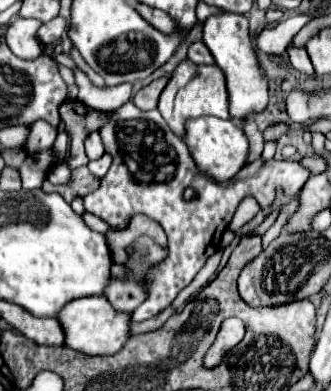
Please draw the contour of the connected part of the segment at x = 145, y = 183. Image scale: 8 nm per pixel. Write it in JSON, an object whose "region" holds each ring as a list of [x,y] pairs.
{"region":[[[126,101],[122,107],[112,111],[110,119],[100,129],[100,137],[106,147],[106,153],[112,155],[112,167],[100,179],[100,187],[94,193],[88,193],[84,197],[86,211],[102,217],[102,221],[106,221],[114,229],[126,229],[130,219],[134,215],[142,213],[142,215],[148,215],[150,219],[154,219],[168,237],[170,253],[164,261],[158,262],[150,270],[148,281],[152,283],[152,289],[149,291],[148,299],[132,313],[132,321],[146,321],[146,319],[156,317],[196,277],[196,273],[204,267],[206,259],[220,249],[222,233],[228,229],[232,215],[238,209],[238,203],[246,195],[256,197],[260,207],[268,207],[274,201],[276,189],[282,189],[286,195],[296,195],[312,175],[310,169],[302,167],[300,161],[290,161],[290,159],[288,161],[278,161],[278,159],[262,161],[262,159],[258,159],[258,161],[246,165],[246,169],[242,169],[242,173],[238,173],[238,177],[234,177],[234,181],[230,181],[226,185],[218,185],[218,181],[214,181],[212,177],[206,177],[202,171],[198,171],[190,153],[186,151],[186,145],[182,143],[182,139],[178,135],[172,133],[172,129],[162,119],[158,109],[140,111],[132,101]]]}

